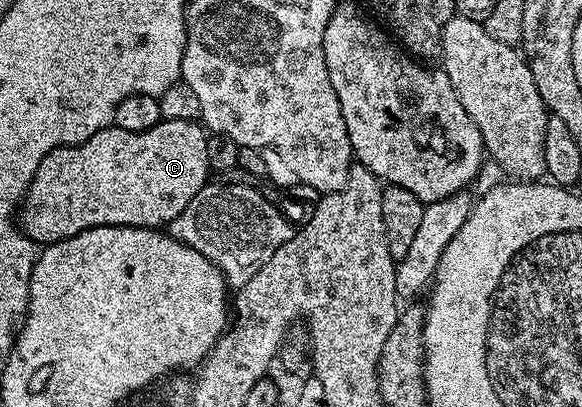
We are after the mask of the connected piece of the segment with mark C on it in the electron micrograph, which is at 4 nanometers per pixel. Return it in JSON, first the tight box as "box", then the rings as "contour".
{"box":[18,119,210,247],"contour":[[[161,119],[157,125],[150,127],[150,131],[122,131],[115,127],[109,127],[98,131],[94,135],[90,135],[90,139],[86,139],[80,145],[64,145],[60,149],[52,149],[44,156],[42,163],[38,163],[38,169],[34,171],[32,181],[28,184],[27,191],[24,192],[24,199],[18,206],[18,224],[20,230],[30,240],[36,242],[37,246],[47,247],[56,241],[73,237],[82,231],[93,229],[99,225],[129,225],[130,227],[138,227],[139,229],[167,226],[168,222],[173,221],[186,207],[186,203],[190,203],[190,199],[194,199],[194,195],[198,195],[198,191],[202,191],[202,187],[209,184],[210,170],[206,163],[207,138],[208,133],[200,121],[183,121],[182,119],[165,121]]]}

